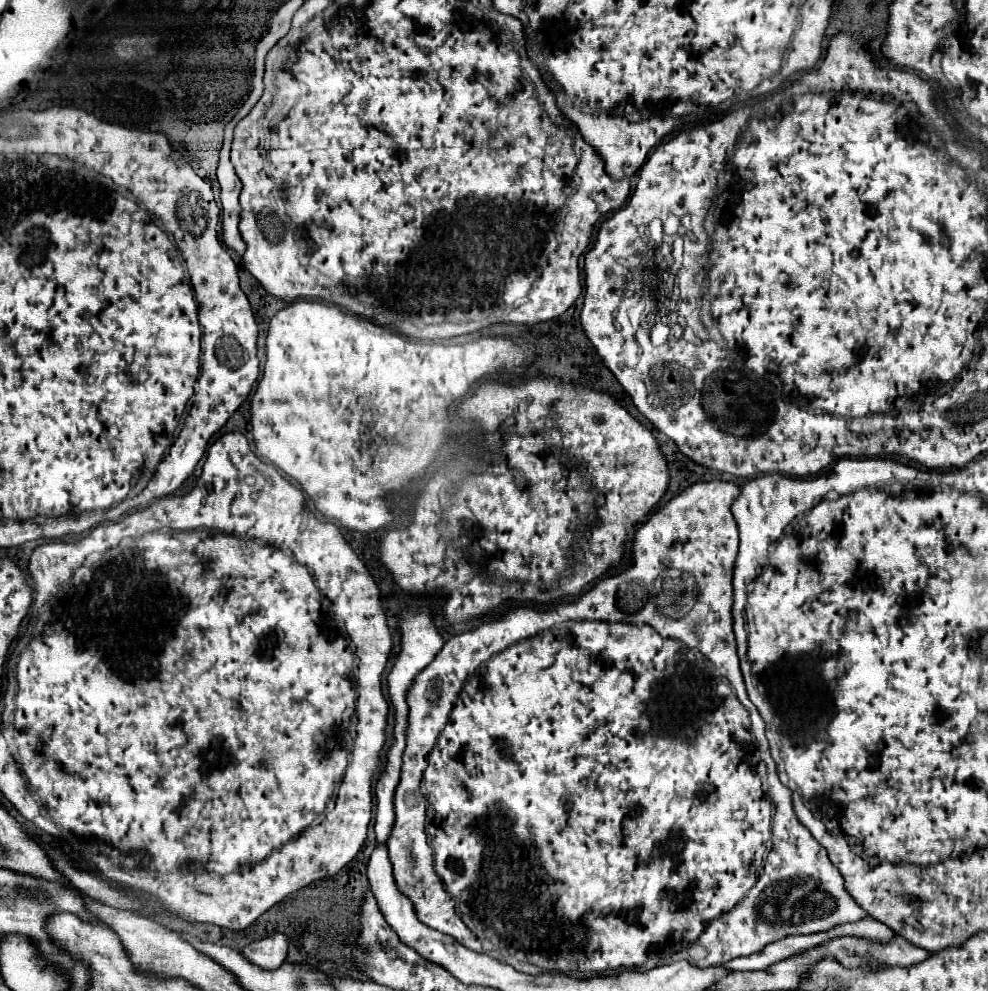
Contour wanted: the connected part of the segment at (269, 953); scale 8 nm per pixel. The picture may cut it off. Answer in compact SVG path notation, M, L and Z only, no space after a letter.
M280 932L262 938L258 942L248 944L242 954L256 966L264 968L264 970L276 970L280 968L280 964L286 960L288 956L288 938Z

